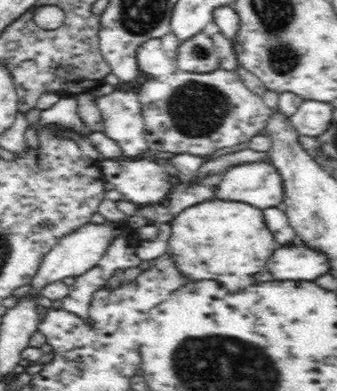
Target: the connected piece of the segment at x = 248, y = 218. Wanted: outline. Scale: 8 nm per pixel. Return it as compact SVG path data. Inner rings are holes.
M213 199L209 201L201 202L200 205L193 205L188 209L185 209L184 212L180 212L177 216L174 217L174 220L170 223L171 226L171 237L169 238L169 254L171 259L174 260L175 267L178 268L178 271L183 273L183 275L187 275L189 277L189 283L192 283L193 279L196 281L213 281L213 287L217 287L217 285L221 285L221 287L227 287L229 291L241 291L241 289L245 289L245 287L253 287L253 285L261 285L261 283L269 283L269 282L258 282L258 280L253 277L253 281L249 281L249 285L241 285L241 281L237 281L237 277L247 277L247 275L255 275L255 273L260 272L268 272L267 271L267 261L269 261L269 253L273 253L279 245L273 241L273 232L269 231L269 229L265 229L265 221L261 221L263 219L261 209L255 209L253 205L248 205L241 201L223 201L220 199Z

